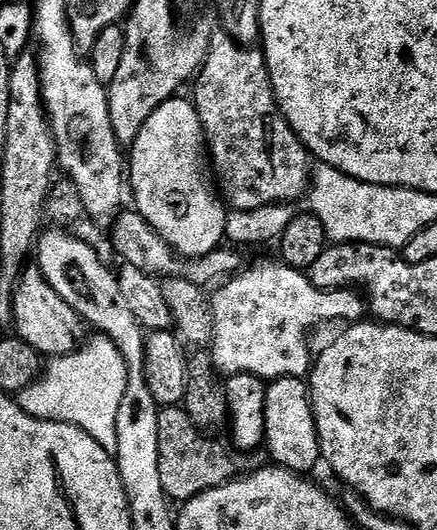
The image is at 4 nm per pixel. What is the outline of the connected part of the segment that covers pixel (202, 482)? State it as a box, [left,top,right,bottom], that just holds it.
[159,405,235,503]

